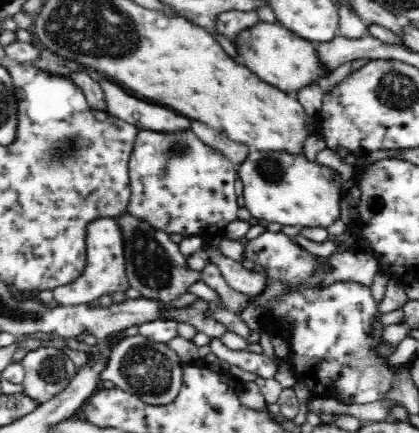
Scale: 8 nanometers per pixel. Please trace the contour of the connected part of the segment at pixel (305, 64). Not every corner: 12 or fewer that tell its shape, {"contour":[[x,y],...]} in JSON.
{"contour":[[259,22],[237,44],[240,62],[296,96],[330,72],[313,44]]}

